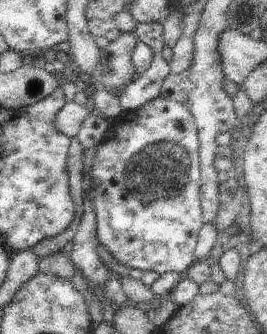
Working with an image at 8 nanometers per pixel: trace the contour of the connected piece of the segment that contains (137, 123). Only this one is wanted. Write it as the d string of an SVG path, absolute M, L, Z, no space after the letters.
M155 97L132 111L121 112L106 131L90 168L90 202L96 214L97 240L119 262L135 270L185 274L195 262L194 250L204 225L200 203L198 128L181 101Z

